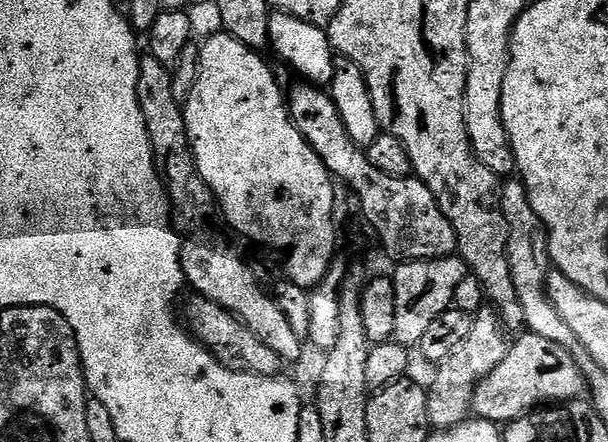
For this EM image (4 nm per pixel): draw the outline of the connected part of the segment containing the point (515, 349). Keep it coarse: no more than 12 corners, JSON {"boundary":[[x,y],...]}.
{"boundary":[[524,332],[480,381],[477,418],[515,422],[585,393],[567,346]]}

